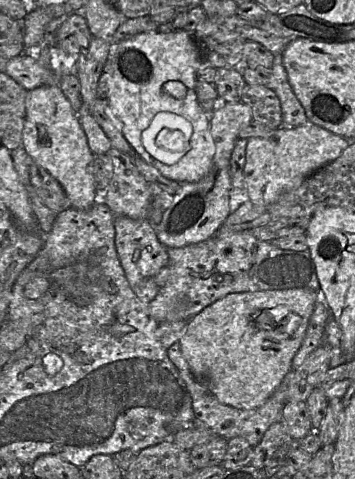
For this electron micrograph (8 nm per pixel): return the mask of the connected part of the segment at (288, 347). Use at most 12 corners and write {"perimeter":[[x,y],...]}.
{"perimeter":[[307,288],[228,294],[188,321],[189,370],[263,405],[292,370]]}

